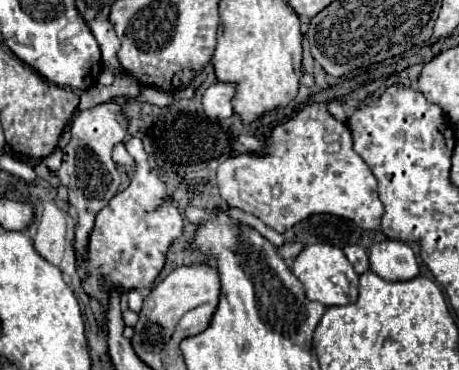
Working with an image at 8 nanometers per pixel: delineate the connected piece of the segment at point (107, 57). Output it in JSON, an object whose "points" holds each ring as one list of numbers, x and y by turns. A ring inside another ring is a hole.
{"points":[[95,18,91,22,91,32,93,32,93,36,95,36,95,40,97,40,99,48,101,48,101,56,103,56,105,68,109,68,115,74,119,74,121,72,121,66,119,66,117,56,115,56,117,50,119,50,119,38,115,36,113,26,109,24,109,20]]}

